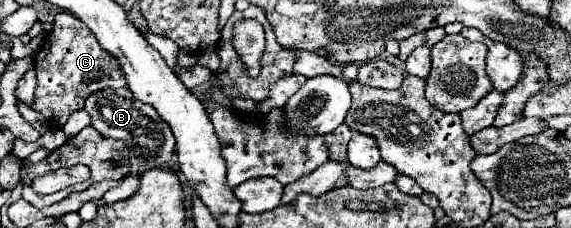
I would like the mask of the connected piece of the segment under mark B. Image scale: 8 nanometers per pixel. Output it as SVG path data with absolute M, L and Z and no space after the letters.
M105 88L101 92L93 92L87 102L85 110L91 116L93 128L105 136L105 138L115 138L123 140L129 148L131 156L131 174L141 174L153 168L167 168L171 164L171 158L175 154L175 138L171 134L169 124L165 124L159 114L155 112L153 106L147 106L139 100L133 98L129 88L113 90Z

